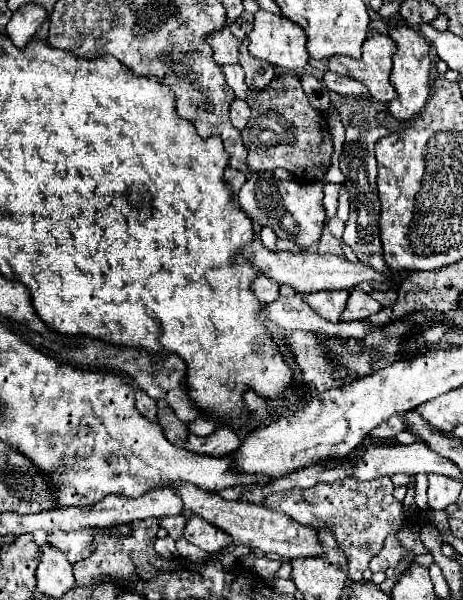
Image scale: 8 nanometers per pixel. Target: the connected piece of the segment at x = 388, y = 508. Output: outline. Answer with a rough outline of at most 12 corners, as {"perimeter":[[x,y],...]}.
{"perimeter":[[391,476],[343,478],[265,498],[329,526],[359,582],[405,522]]}

